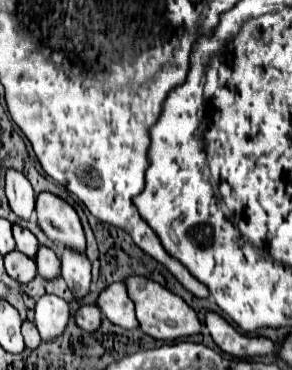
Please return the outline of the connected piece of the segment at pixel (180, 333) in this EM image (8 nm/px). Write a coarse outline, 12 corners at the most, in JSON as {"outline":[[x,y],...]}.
{"outline":[[127,278],[141,328],[157,340],[201,332],[197,312],[161,284]]}

